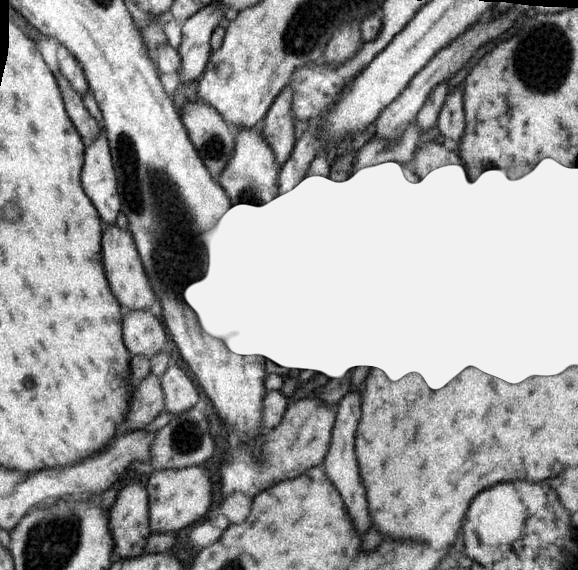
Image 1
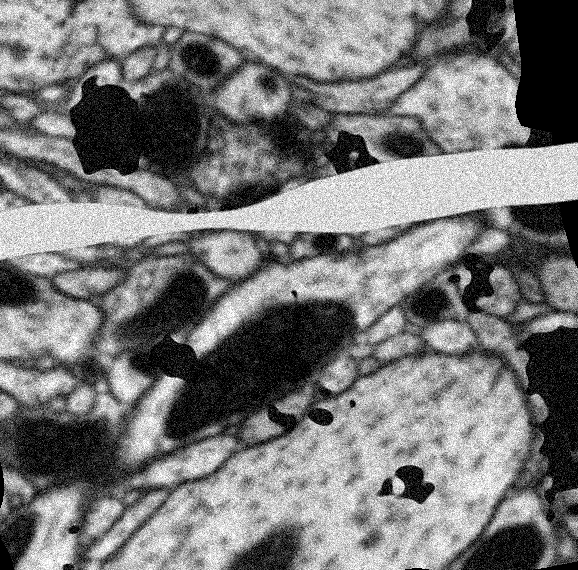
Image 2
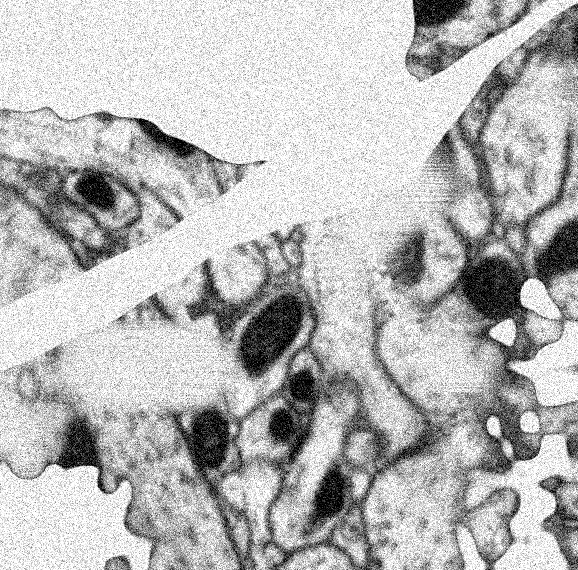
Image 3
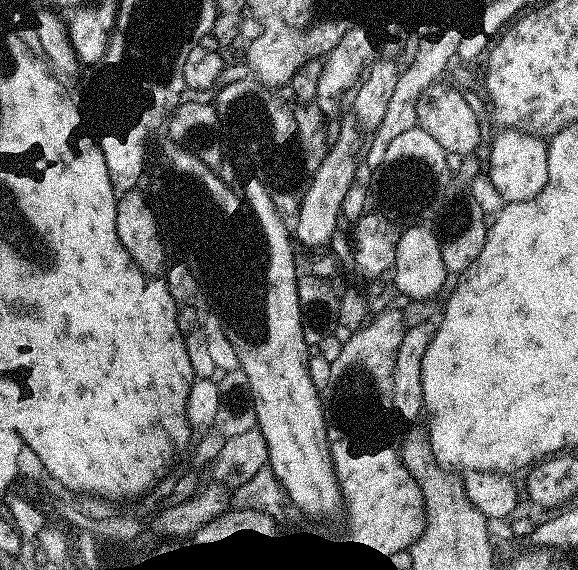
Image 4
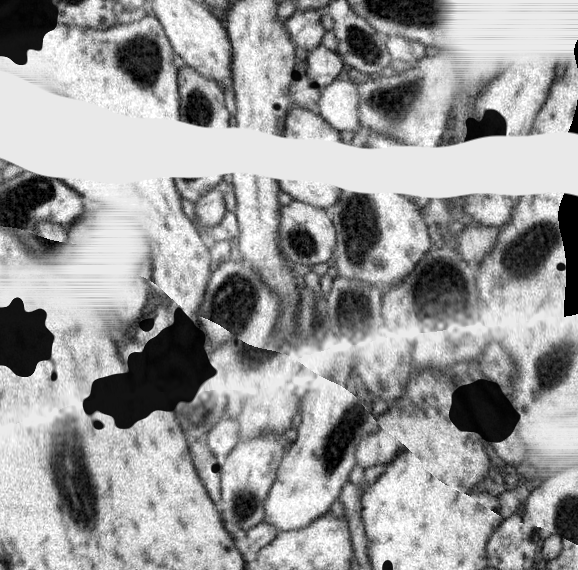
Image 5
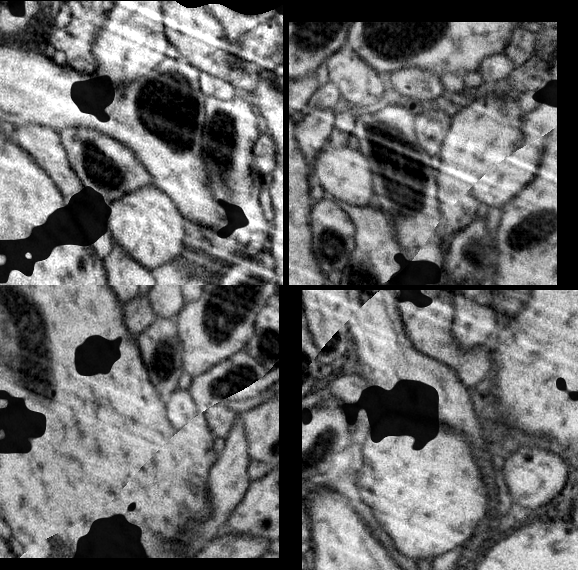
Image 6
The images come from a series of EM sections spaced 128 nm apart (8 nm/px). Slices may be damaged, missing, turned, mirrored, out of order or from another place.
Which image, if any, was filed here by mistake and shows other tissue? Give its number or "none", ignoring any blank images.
none

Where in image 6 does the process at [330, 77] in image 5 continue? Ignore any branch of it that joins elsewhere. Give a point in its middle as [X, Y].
[312, 134]

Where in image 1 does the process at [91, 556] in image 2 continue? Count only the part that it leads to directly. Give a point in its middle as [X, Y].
[85, 124]

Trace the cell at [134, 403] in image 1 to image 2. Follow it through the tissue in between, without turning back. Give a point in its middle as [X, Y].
[402, 344]

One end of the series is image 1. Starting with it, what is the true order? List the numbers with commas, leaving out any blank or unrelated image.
1, 2, 4, 6, 3, 5

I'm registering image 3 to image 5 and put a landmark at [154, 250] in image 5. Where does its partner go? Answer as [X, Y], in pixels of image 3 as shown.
[212, 266]

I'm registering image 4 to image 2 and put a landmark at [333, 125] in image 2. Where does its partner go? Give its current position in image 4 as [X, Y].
[382, 352]

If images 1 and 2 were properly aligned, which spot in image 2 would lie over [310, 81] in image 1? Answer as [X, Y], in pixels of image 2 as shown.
[58, 272]

